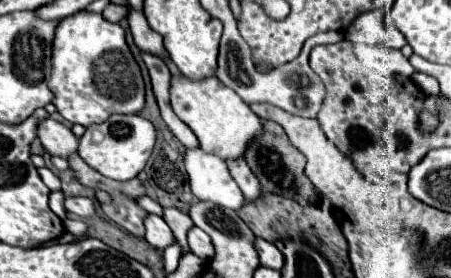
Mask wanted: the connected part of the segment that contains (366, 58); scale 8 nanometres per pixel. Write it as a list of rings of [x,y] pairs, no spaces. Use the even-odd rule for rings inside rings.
[[[354,44],[354,54],[360,58],[360,62],[368,68],[374,68],[380,72],[380,76],[400,76],[411,77],[414,68],[410,66],[410,62],[406,58],[410,58],[413,54],[412,48],[406,46],[400,50],[390,50],[384,46],[362,46],[362,44]],[[404,56],[406,58],[404,58]]]

